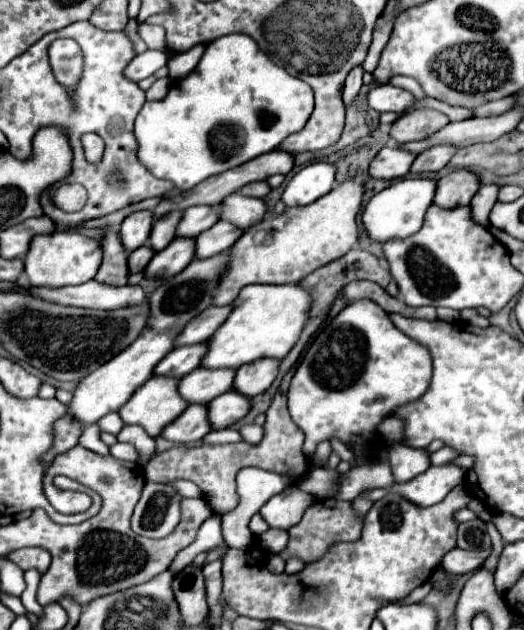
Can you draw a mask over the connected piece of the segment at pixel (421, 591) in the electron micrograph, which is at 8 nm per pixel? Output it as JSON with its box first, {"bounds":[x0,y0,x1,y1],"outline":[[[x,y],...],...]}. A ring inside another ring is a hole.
{"bounds":[396,583,432,603],"outline":[[[424,583],[424,585],[416,587],[416,589],[414,589],[414,591],[412,591],[408,597],[398,599],[396,603],[416,603],[416,601],[420,603],[420,601],[422,601],[422,599],[424,599],[424,597],[430,593],[430,589],[432,589],[432,587],[430,587],[430,583]]]}

